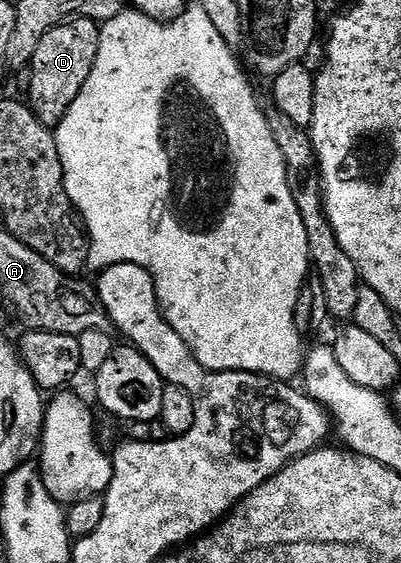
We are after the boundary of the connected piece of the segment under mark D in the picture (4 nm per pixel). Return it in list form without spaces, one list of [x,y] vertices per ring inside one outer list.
[[[79,16],[43,34],[43,38],[34,47],[31,71],[28,73],[27,103],[35,118],[39,118],[39,122],[48,128],[56,129],[63,122],[67,110],[71,110],[71,102],[79,98],[79,90],[83,90],[83,82],[87,82],[91,74],[91,66],[95,66],[100,37],[101,24]]]

